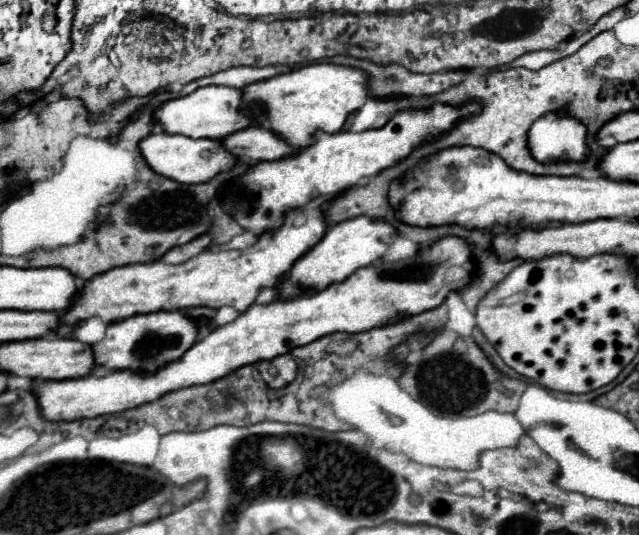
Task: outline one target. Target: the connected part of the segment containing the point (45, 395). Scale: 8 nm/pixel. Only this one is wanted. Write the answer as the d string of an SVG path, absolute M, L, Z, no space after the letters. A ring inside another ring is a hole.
M444 236L436 240L434 244L420 248L412 258L400 260L400 262L382 262L378 266L364 266L364 270L356 270L352 276L348 276L344 282L332 284L324 288L322 292L308 294L308 296L298 296L292 300L276 300L268 306L252 304L246 312L242 312L234 322L226 326L214 328L208 336L200 338L182 358L176 362L170 362L164 366L164 370L156 370L156 374L140 374L134 370L114 370L108 372L106 376L84 376L84 378L72 378L72 380L60 380L60 382L40 382L34 384L32 390L38 396L42 416L46 420L80 420L80 418L96 418L100 414L116 414L124 412L128 408L136 408L146 402L154 402L162 398L168 392L186 388L186 386L196 386L196 384L210 384L236 368L242 368L246 364L254 364L260 360L272 360L276 356L286 354L292 348L306 346L326 334L332 332L366 332L378 326L384 326L388 322L396 322L396 318L404 318L404 314L420 314L424 310L432 310L444 302L444 298L452 290L460 290L468 286L474 278L474 262L472 262L472 244L466 242L464 238L458 236Z

